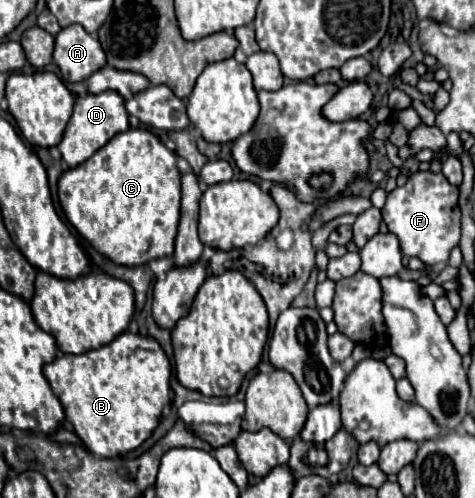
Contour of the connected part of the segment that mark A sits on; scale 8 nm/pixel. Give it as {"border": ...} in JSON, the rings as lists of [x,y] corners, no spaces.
{"border":[[[69,25],[55,35],[53,61],[59,65],[65,81],[85,81],[105,65],[105,51],[97,37],[79,25]]]}

